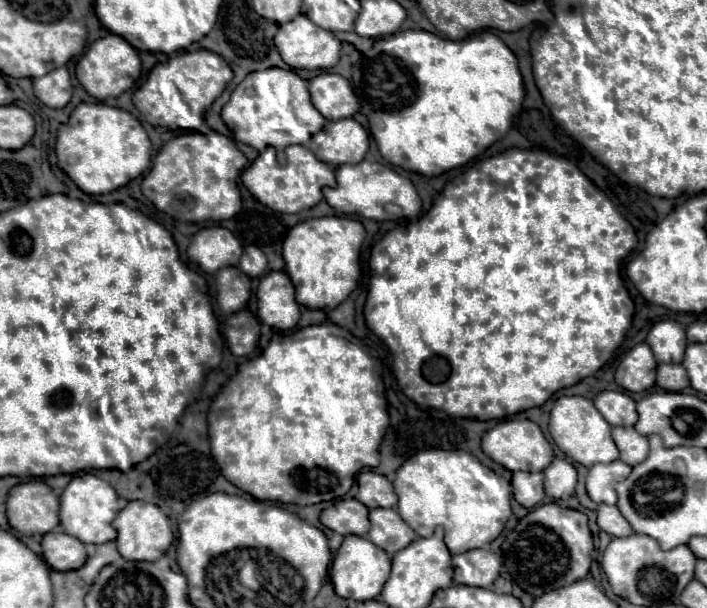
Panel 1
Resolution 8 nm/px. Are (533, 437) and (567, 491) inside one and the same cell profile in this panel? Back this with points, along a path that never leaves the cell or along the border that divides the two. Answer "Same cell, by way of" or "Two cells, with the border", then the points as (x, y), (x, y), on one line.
Two cells, with the border (543, 472), (544, 469), (548, 467), (548, 465), (555, 458)

